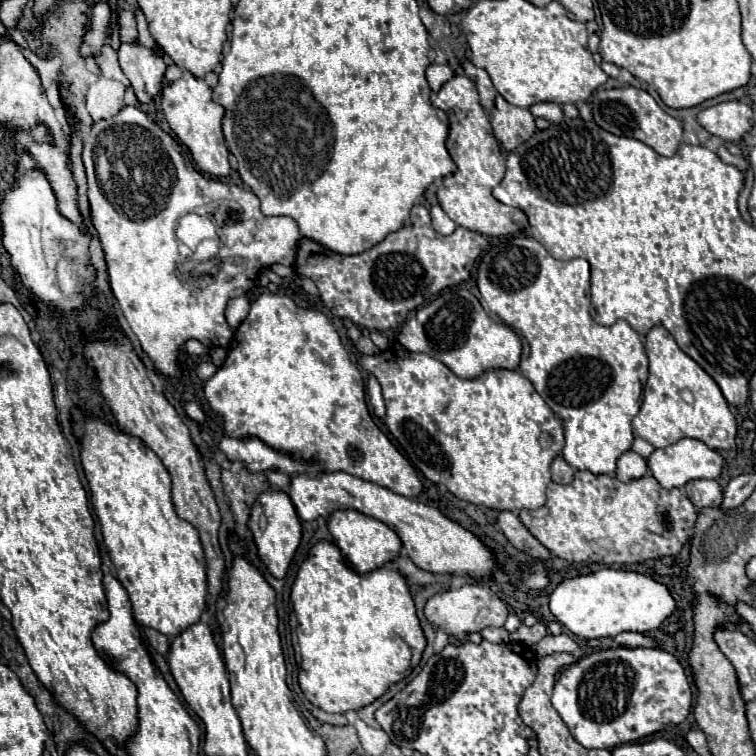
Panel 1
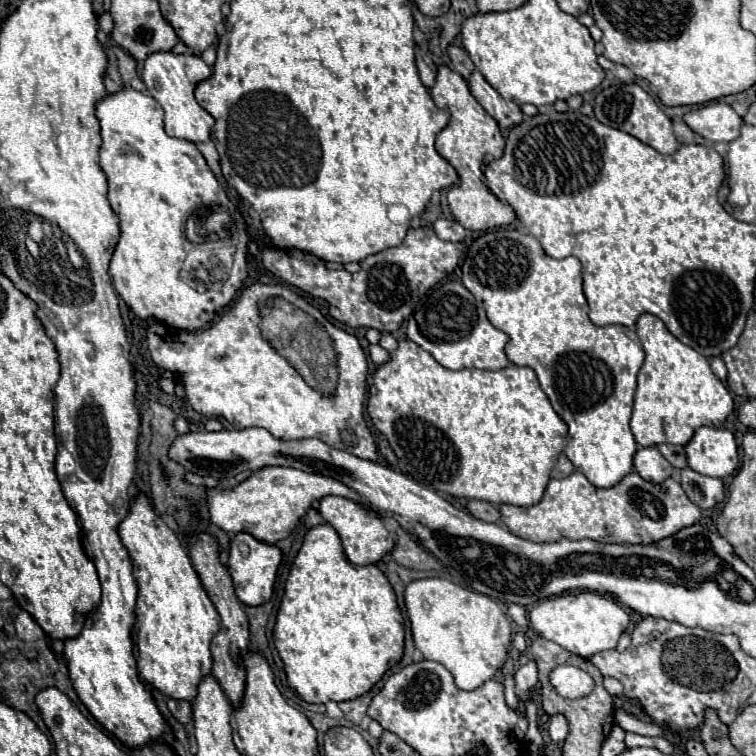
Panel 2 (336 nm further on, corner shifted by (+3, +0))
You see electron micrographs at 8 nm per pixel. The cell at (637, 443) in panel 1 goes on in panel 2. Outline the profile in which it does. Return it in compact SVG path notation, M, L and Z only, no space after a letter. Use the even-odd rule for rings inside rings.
M658 444L656 448L658 448L658 452L660 452L674 468L684 468L684 466L686 466L686 460L684 460L684 448L682 448L682 446Z

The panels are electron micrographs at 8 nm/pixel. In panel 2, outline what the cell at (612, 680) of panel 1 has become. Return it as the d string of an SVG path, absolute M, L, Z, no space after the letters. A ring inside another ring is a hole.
M554 714L554 716L552 716L552 722L550 722L548 726L550 726L550 728L548 728L550 738L552 738L554 742L562 742L562 740L568 736L568 732L570 732L570 726L568 726L568 720L566 720L564 714Z

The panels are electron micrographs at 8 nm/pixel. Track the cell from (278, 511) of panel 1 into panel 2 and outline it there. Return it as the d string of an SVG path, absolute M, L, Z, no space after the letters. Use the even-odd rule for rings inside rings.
M238 532L232 540L232 550L228 560L228 572L232 576L238 600L248 606L258 606L268 602L274 592L274 580L280 562L282 562L282 550L278 546L266 544L248 532Z

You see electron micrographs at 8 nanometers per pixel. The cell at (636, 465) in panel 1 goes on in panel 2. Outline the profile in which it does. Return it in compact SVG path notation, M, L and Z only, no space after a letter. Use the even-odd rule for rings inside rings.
M638 448L634 454L634 470L648 482L662 482L672 474L672 466L656 448Z

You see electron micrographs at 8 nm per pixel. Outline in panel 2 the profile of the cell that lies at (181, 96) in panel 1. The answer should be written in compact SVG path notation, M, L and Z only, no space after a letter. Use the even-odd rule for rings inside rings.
M156 52L144 60L142 80L150 92L150 96L164 108L164 128L168 136L182 138L194 144L208 142L210 130L214 126L214 118L196 102L194 90L196 86L210 78L212 70L204 64L200 56L194 54L172 54L172 52Z

